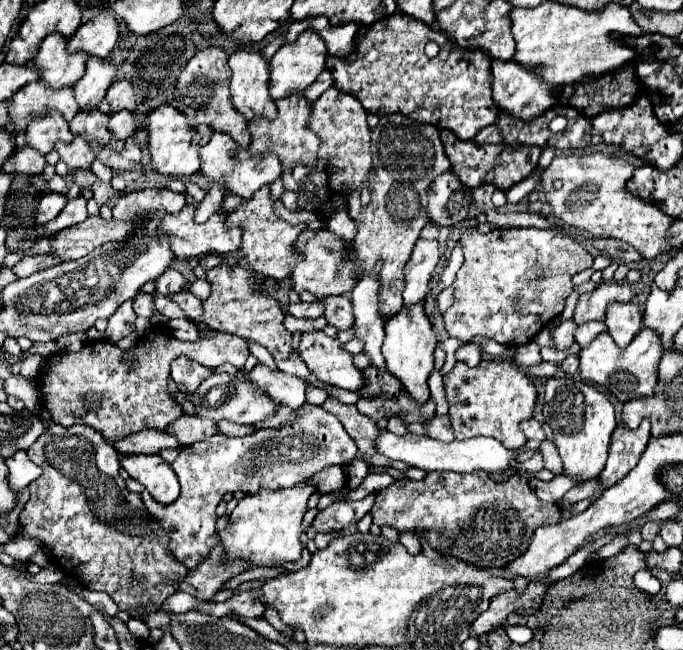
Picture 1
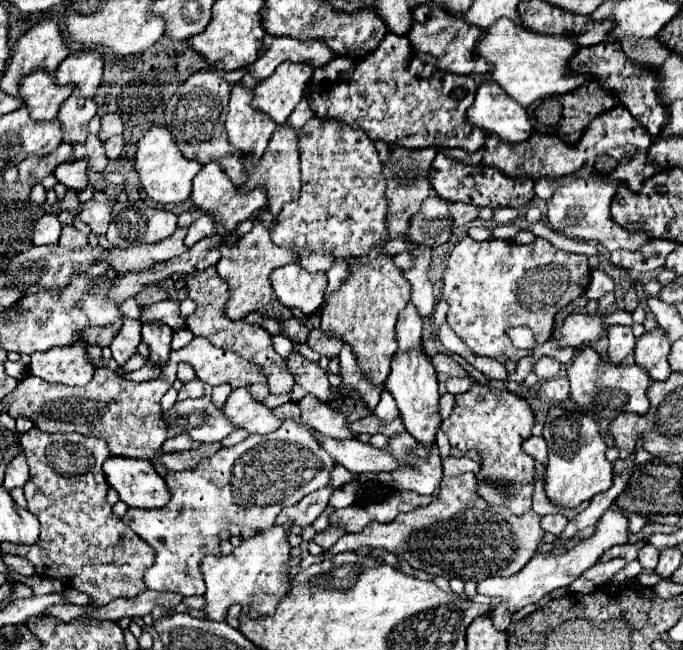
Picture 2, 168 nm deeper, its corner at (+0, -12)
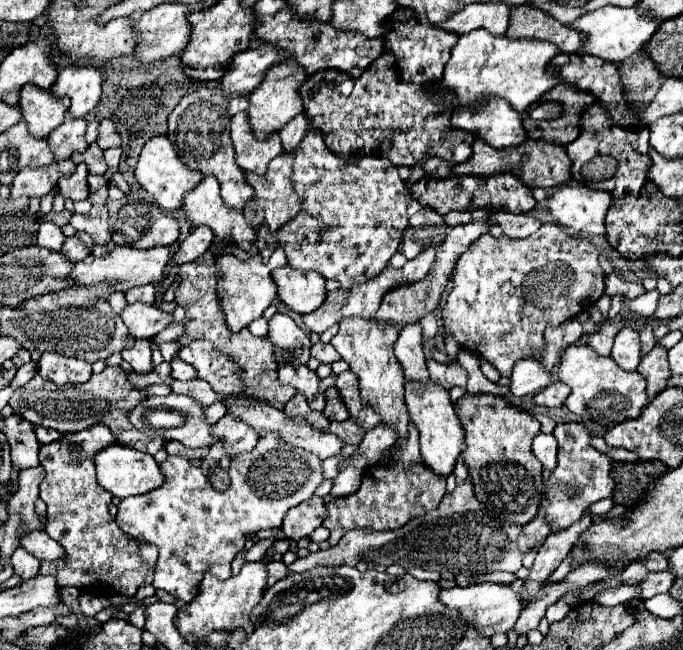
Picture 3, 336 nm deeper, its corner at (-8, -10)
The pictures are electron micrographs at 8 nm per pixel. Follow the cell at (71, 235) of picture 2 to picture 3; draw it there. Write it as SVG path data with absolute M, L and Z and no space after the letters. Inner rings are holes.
M78 236L66 238L66 242L64 242L64 246L62 246L62 252L64 252L66 258L72 258L74 262L80 262L80 260L84 260L84 258L90 254L88 246L86 246Z

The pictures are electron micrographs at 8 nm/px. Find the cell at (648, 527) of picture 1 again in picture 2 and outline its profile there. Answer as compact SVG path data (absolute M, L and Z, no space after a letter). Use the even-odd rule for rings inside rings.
M646 544L638 554L638 562L642 564L644 570L654 570L658 564L658 556L660 556L660 552L652 544Z

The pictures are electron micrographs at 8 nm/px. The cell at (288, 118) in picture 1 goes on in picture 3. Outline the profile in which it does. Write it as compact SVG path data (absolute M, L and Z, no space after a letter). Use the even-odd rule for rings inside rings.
M282 152L268 164L268 172L264 176L256 176L252 172L246 174L248 184L254 188L254 198L244 210L264 210L266 226L272 232L300 212L300 198L292 184L292 164L294 154Z

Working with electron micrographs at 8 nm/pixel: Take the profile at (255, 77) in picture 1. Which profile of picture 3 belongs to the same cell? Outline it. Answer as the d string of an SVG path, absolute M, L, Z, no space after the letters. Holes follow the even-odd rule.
M238 112L232 116L230 126L234 150L236 150L236 162L244 172L256 172L264 174L268 168L268 162L282 152L282 142L278 138L278 132L270 134L266 140L256 140L246 112Z

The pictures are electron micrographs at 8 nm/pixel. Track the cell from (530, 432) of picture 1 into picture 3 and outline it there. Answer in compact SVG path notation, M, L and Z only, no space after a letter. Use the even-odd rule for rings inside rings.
M538 434L534 438L532 450L534 450L536 458L542 462L542 466L546 470L554 470L556 468L556 450L558 450L558 444L556 444L556 438L552 434Z

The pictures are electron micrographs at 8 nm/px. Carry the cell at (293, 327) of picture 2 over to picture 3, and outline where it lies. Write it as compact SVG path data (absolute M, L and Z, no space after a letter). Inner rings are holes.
M274 314L268 322L268 338L274 344L274 356L278 364L306 364L310 358L308 334L286 314Z

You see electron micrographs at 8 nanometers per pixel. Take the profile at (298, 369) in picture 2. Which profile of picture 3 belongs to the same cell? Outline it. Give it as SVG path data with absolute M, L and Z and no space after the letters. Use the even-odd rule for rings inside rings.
M284 364L278 368L278 378L282 384L292 384L298 392L302 392L310 402L318 396L320 390L320 378L314 370L310 370L306 364L292 366Z

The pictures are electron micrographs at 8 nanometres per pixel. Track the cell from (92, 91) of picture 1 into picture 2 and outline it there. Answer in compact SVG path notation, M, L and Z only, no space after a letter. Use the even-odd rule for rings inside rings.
M74 92L58 110L58 122L62 126L62 142L68 144L82 144L88 136L86 128L88 122L96 116L96 102L94 100L86 100L82 104L82 108L78 108L78 94Z

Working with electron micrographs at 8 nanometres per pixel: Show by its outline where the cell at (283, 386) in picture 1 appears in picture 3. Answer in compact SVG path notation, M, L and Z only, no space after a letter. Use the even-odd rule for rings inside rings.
M232 414L222 416L214 424L212 434L216 434L224 442L224 446L228 450L228 458L234 458L236 454L244 454L244 452L252 450L256 446L256 442L260 440L260 434L252 426L244 424L240 418L236 418Z

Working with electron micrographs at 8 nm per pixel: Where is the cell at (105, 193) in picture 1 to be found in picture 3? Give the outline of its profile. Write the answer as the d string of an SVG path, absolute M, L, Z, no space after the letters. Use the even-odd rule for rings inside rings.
M94 206L88 214L74 214L70 224L78 232L92 236L94 244L108 244L112 240L112 230L108 224L108 206Z

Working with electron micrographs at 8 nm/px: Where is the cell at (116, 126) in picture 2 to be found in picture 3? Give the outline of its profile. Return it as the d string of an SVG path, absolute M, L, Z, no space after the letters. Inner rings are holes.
M102 120L102 122L100 122L96 144L98 144L102 150L120 146L120 134L116 132L116 126L114 126L112 120Z

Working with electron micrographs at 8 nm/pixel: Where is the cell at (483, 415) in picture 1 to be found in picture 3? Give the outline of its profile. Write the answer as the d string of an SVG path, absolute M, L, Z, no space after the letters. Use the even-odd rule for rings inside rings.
M464 394L454 404L454 410L464 428L466 450L462 452L462 458L470 470L476 498L480 498L480 502L492 508L500 518L516 524L528 524L536 516L542 500L542 464L538 462L530 448L532 438L540 432L540 422L534 420L528 412L518 410L516 406L512 406L502 396L496 394Z

